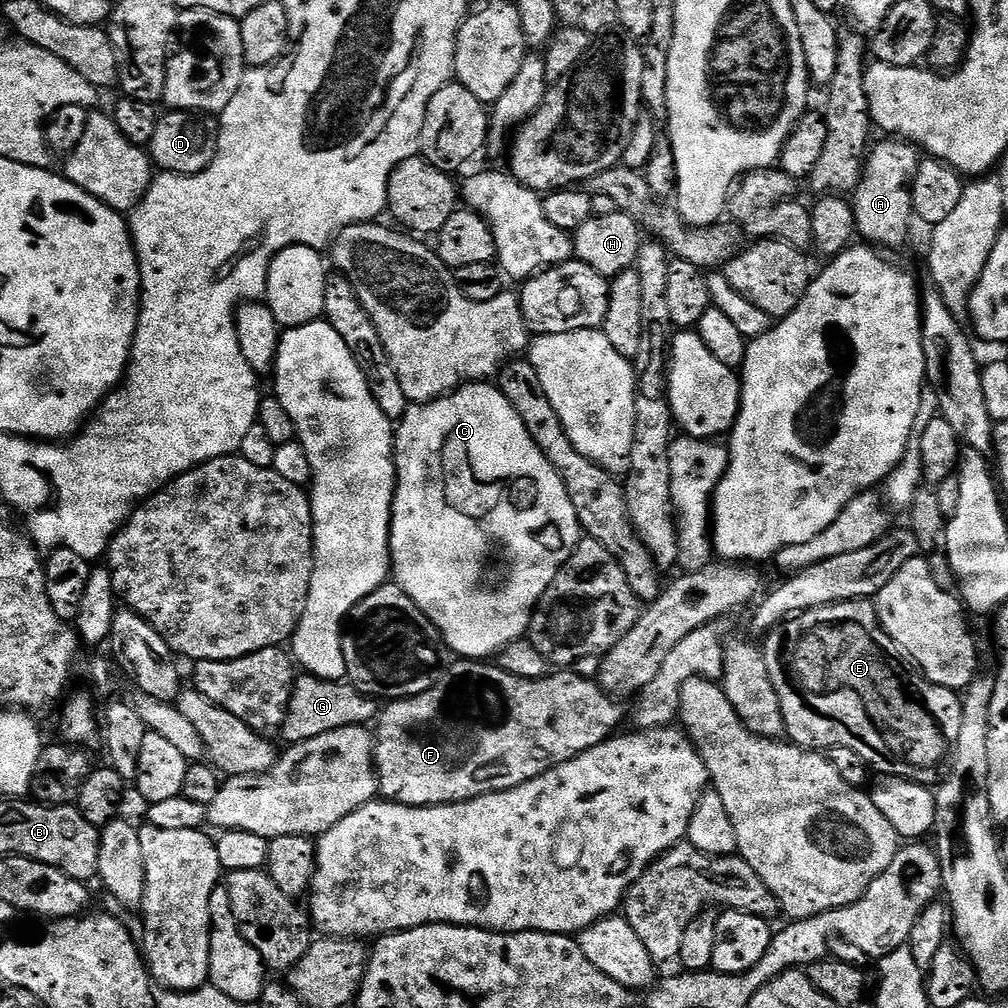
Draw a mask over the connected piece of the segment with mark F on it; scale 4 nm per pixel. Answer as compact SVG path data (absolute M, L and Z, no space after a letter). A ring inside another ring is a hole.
M463 658L457 659L455 662L457 664L449 663L441 671L439 680L430 690L417 696L407 696L404 700L393 700L379 713L378 723L374 728L374 767L378 792L383 799L393 800L396 804L406 806L438 806L478 798L482 794L510 790L514 786L522 786L530 778L538 778L538 774L546 774L546 770L556 768L562 762L598 746L602 741L609 739L619 729L616 727L626 720L624 704L619 699L609 696L595 679L579 677L571 670L556 670L542 677L541 680L531 680L530 678L518 678L514 674L506 674L506 670L502 670L492 662Z

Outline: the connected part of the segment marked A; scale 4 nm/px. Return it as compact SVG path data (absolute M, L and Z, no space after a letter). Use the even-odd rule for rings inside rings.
M884 138L881 144L873 143L866 157L864 171L860 178L850 203L854 210L856 219L856 230L859 239L875 246L877 249L900 248L908 240L908 227L914 224L914 213L912 211L912 187L914 178L918 178L918 166L922 159L921 149L908 141L899 138Z

